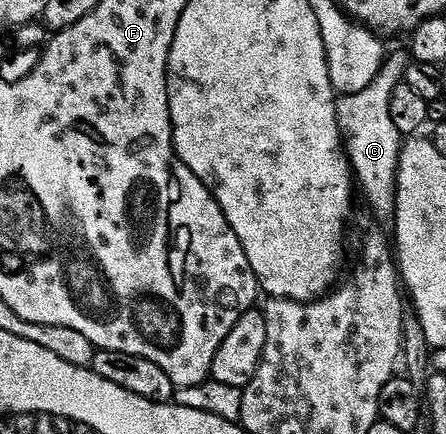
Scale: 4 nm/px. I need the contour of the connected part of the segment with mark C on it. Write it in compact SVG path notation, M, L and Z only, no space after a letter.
M406 48L391 49L384 55L377 74L359 91L340 93L336 97L335 113L338 118L344 152L356 183L365 194L374 214L381 220L390 221L395 214L396 170L403 136L389 115L389 97L392 88L404 81L405 70L410 64L410 51Z

